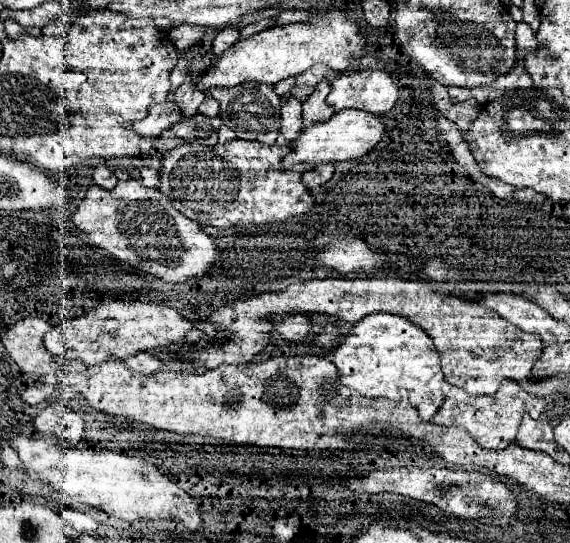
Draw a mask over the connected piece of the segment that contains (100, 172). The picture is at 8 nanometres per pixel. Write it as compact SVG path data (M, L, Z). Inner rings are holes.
M97 165L95 169L93 169L93 183L95 185L99 185L99 187L103 187L103 189L113 189L115 185L117 185L117 177L113 175L113 171L109 169L109 167L105 167L105 165Z

